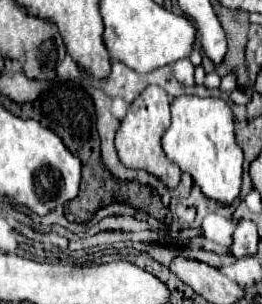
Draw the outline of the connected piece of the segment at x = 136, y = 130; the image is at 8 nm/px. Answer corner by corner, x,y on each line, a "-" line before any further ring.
147,86
129,106
125,120
121,122
121,126
117,130
115,146
117,146
117,154
119,154
119,160
123,162
123,166
145,170
145,172
157,176
167,188
177,188
181,170
173,162
167,162
167,156
163,154
163,148
161,148
161,136
165,134
165,130
171,124
169,106
171,106
171,98
167,96
167,92
163,88

